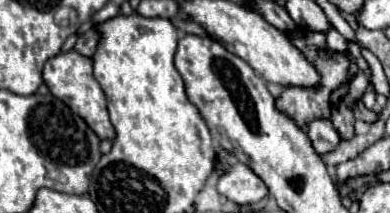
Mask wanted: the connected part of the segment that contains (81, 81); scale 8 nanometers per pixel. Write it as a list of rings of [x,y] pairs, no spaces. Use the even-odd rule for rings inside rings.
[[[77,51],[59,53],[45,63],[43,81],[57,99],[67,103],[71,107],[71,111],[75,111],[79,117],[85,119],[85,123],[99,135],[99,139],[113,137],[113,125],[111,125],[109,113],[107,113],[107,99],[105,99],[103,89],[99,87],[99,83],[93,77],[93,59],[91,57],[79,55]]]

